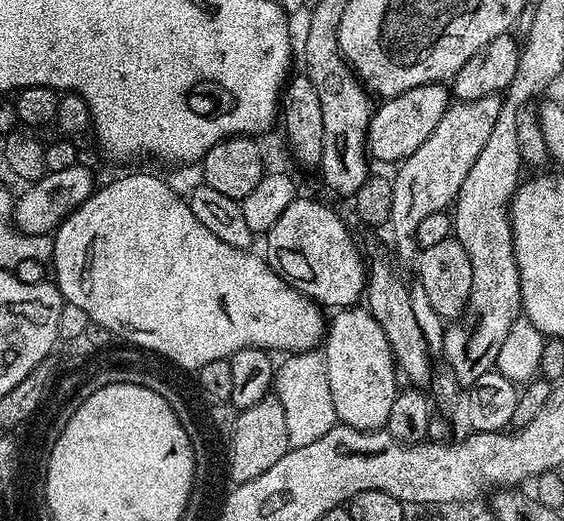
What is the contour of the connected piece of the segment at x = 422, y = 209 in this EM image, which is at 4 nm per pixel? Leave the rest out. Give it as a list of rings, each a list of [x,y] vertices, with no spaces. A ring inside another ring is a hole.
[[[499,95],[453,103],[446,114],[442,114],[442,122],[434,126],[434,134],[430,134],[430,138],[426,138],[426,142],[422,142],[422,146],[418,146],[418,150],[414,150],[414,154],[410,154],[395,169],[396,176],[392,180],[393,209],[389,218],[390,229],[396,235],[395,255],[401,261],[415,261],[418,255],[416,231],[422,218],[445,211],[455,200],[459,187],[497,121],[500,104]]]

